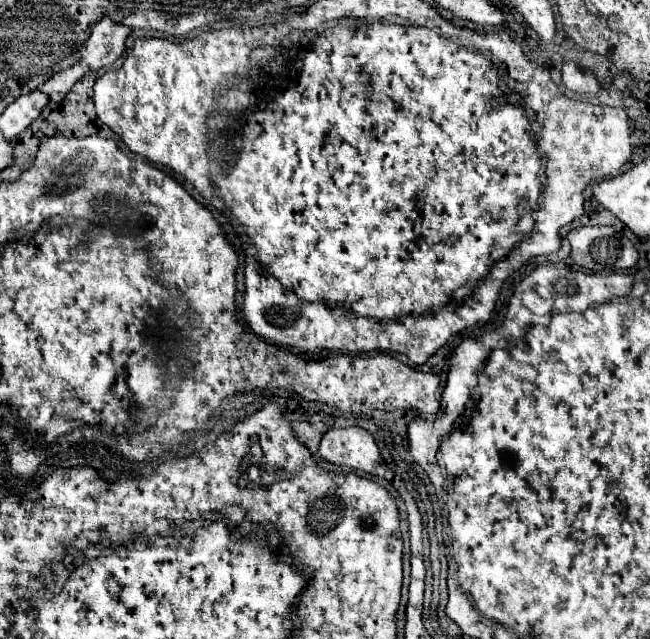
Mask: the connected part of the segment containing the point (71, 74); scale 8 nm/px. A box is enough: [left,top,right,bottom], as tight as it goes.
[40,62,90,102]

